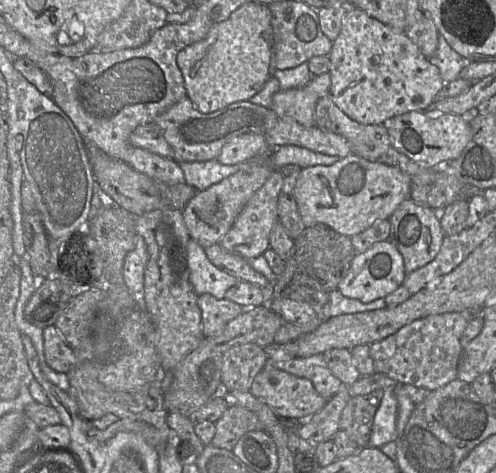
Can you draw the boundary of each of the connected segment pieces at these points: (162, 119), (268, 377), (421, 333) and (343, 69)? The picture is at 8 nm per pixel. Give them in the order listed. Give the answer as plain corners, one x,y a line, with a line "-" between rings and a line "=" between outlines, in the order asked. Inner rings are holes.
186,96
158,115
154,123
161,129
173,149
173,159
179,162
217,160
223,146
236,136
254,133
262,135
271,149
283,145
295,145
330,156
344,158
351,154
348,141
341,135
323,131
316,125
305,127
291,118
282,118
272,109
239,101
211,113
197,110
=
267,363
254,377
249,391
266,403
279,418
296,417
299,420
306,420
320,411
327,402
316,391
310,380
277,369
271,363
=
451,312
415,320
394,334
370,345
375,373
399,384
436,390
457,377
462,346
460,338
468,322
480,312
=
347,8
340,33
333,41
328,57
332,100
349,118
362,124
383,124
410,111
426,110
444,86
437,66
429,62
405,33
396,32
358,8

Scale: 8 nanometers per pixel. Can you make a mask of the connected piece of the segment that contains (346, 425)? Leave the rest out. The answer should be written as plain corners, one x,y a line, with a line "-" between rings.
383,389
366,395
350,397
339,422
343,430
359,448
368,446
376,410
383,397

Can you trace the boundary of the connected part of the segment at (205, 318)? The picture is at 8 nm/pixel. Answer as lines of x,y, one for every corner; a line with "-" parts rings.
210,294
197,296
197,304
201,310
201,327
204,337
219,335
226,325
244,308
226,298
217,299

